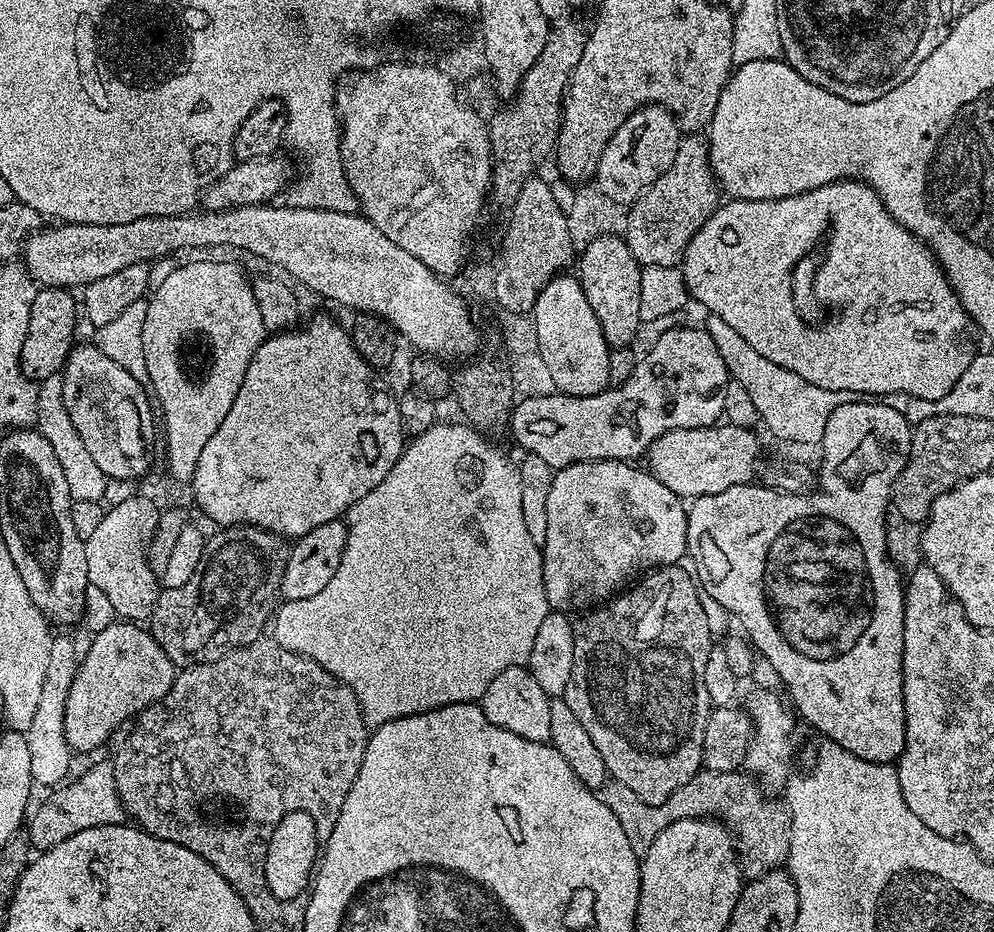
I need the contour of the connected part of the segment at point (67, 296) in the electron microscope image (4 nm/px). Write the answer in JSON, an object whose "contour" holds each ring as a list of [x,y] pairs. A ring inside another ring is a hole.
{"contour":[[[45,287],[37,291],[32,303],[30,326],[26,330],[26,342],[22,342],[20,355],[20,369],[27,380],[39,382],[63,373],[64,364],[68,361],[68,353],[72,351],[74,341],[77,339],[75,328],[78,300],[77,297],[75,300],[72,296],[75,295],[71,291],[62,288]],[[60,312],[64,312],[64,316]]]}

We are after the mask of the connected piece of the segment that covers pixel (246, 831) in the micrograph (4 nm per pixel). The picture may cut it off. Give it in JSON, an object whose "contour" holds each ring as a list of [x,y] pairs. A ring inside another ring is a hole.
{"contour":[[[261,638],[236,648],[220,656],[217,660],[211,660],[209,664],[194,664],[185,667],[176,677],[176,681],[170,686],[170,690],[156,704],[145,708],[139,713],[135,721],[136,729],[128,736],[128,741],[116,752],[114,759],[114,771],[116,774],[116,789],[120,800],[124,804],[124,811],[128,813],[132,809],[132,792],[180,792],[180,776],[209,776],[212,802],[229,800],[232,804],[240,807],[244,815],[244,821],[237,828],[217,828],[216,826],[205,827],[208,833],[208,848],[204,852],[212,853],[206,862],[216,860],[216,866],[220,864],[218,874],[226,878],[226,882],[232,880],[230,886],[241,895],[244,892],[244,884],[256,884],[256,908],[248,908],[251,916],[256,912],[272,912],[272,899],[274,894],[266,887],[264,877],[264,863],[266,862],[266,846],[270,842],[270,834],[282,822],[282,818],[291,812],[305,812],[314,818],[316,832],[322,838],[326,838],[334,830],[334,822],[338,822],[338,814],[342,810],[342,802],[346,802],[346,794],[350,794],[350,786],[354,786],[354,778],[358,778],[358,769],[364,757],[364,751],[368,745],[370,735],[369,725],[364,722],[364,715],[360,709],[358,698],[349,684],[344,684],[334,674],[330,674],[318,662],[314,662],[308,656],[302,656],[299,652],[291,652],[283,648],[275,638]],[[280,736],[296,736],[296,744],[288,744],[284,752],[292,752],[292,756],[284,756],[280,752]],[[264,796],[272,800],[272,804],[264,804]]]}

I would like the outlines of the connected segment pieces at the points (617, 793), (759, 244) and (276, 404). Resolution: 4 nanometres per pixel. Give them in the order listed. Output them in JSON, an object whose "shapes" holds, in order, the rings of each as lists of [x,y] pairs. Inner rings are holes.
{"shapes":[[[[701,770],[686,782],[666,802],[647,804],[630,790],[630,786],[612,782],[603,789],[602,799],[614,810],[614,818],[622,822],[622,830],[626,830],[626,838],[632,840],[637,853],[650,850],[654,838],[679,820],[695,820],[697,818],[715,818],[729,829],[738,841],[738,859],[740,870],[745,877],[755,878],[773,872],[788,859],[790,850],[790,816],[787,807],[779,799],[771,800],[759,783],[751,775],[743,771],[712,772]]],[[[836,180],[833,184],[818,186],[809,192],[803,192],[797,196],[787,196],[781,200],[737,200],[735,198],[721,203],[720,207],[706,218],[704,225],[694,234],[694,238],[688,243],[688,249],[684,251],[682,271],[684,274],[684,285],[688,287],[688,295],[693,301],[697,300],[704,308],[709,308],[714,315],[718,316],[727,327],[737,332],[741,338],[758,354],[764,358],[770,358],[778,366],[798,374],[811,384],[822,386],[837,394],[867,394],[872,398],[888,398],[891,392],[909,392],[916,400],[931,400],[939,402],[962,378],[966,366],[978,355],[978,347],[972,341],[974,325],[972,317],[964,308],[964,301],[958,298],[955,287],[944,275],[944,269],[940,267],[940,261],[931,248],[919,240],[909,228],[903,228],[899,219],[893,216],[885,206],[881,193],[875,192],[869,184],[863,180]],[[828,216],[835,216],[836,221],[836,244],[832,244],[832,252],[828,252],[828,264],[824,264],[824,272],[828,272],[828,280],[824,280],[824,272],[820,272],[820,280],[800,280],[797,284],[788,277],[792,274],[791,267],[794,266],[796,256],[812,244],[819,235],[820,228],[824,226],[824,220]],[[796,292],[805,292],[804,308],[796,301]]],[[[316,316],[312,324],[305,323],[295,330],[280,330],[272,336],[269,335],[258,346],[258,350],[252,355],[250,366],[244,375],[242,386],[226,414],[222,418],[222,426],[214,430],[214,438],[206,442],[202,454],[198,458],[198,466],[194,470],[190,487],[196,495],[196,500],[200,503],[200,508],[204,512],[209,512],[219,523],[224,526],[239,526],[242,524],[254,524],[261,529],[269,532],[275,532],[281,537],[299,538],[304,536],[310,530],[322,526],[331,520],[339,520],[347,513],[349,508],[353,508],[359,500],[366,498],[386,474],[398,462],[398,458],[403,454],[406,447],[406,433],[402,414],[400,413],[400,401],[392,392],[379,380],[377,369],[371,364],[365,362],[360,357],[360,352],[352,345],[351,335],[344,332],[338,325],[332,324],[328,316]]]]}

